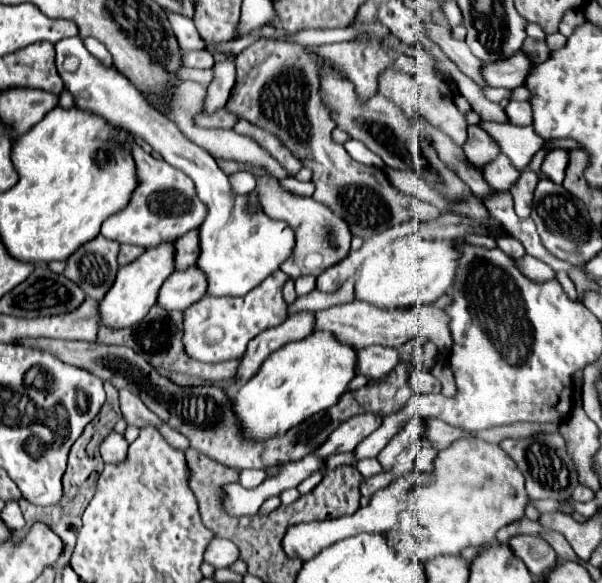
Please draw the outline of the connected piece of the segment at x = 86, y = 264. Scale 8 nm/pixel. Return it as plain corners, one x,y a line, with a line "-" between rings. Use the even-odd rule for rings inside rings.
98,234
66,260
64,276
76,282
88,298
102,300
118,272
118,250
120,244
116,240

